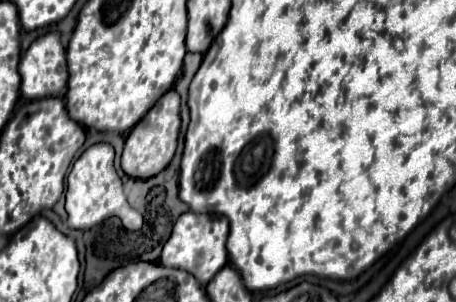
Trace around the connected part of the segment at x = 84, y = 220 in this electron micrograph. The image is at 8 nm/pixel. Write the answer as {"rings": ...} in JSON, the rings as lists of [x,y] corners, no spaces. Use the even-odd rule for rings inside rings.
{"rings":[[[95,143],[87,147],[81,157],[73,163],[69,171],[69,189],[65,195],[65,209],[67,209],[67,223],[71,229],[91,229],[93,225],[101,223],[103,219],[117,215],[121,217],[123,225],[131,231],[139,231],[143,225],[143,217],[127,205],[123,183],[113,167],[113,147],[109,143]]]}

